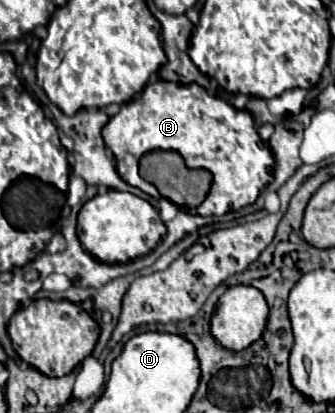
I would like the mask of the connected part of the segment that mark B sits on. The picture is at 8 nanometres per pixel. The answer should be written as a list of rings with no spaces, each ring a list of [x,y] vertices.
[[[157,80],[155,84],[147,84],[139,98],[123,104],[121,110],[113,118],[109,118],[109,122],[103,128],[103,140],[115,154],[115,168],[119,176],[127,184],[137,188],[141,188],[143,182],[137,172],[139,158],[151,150],[179,152],[189,168],[209,170],[213,174],[213,182],[203,204],[195,208],[199,216],[223,216],[229,210],[239,210],[243,206],[249,206],[257,200],[261,188],[265,188],[273,180],[273,154],[265,146],[265,142],[261,142],[252,115],[247,110],[237,110],[229,106],[227,101],[210,95],[201,86],[177,84],[167,80]]]

